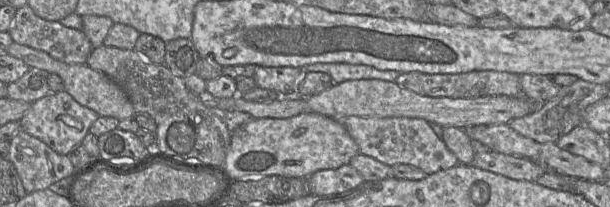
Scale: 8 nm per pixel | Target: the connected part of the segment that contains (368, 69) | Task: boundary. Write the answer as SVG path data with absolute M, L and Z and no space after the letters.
M314 63L302 68L303 72L325 72L329 74L335 84L349 80L378 79L396 82L400 75L394 70L378 70L371 66L348 63Z

